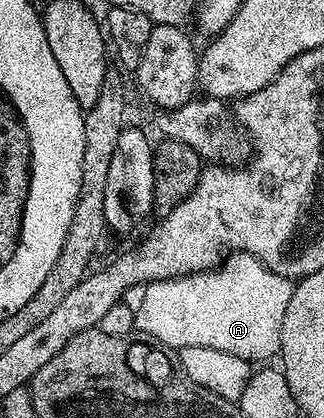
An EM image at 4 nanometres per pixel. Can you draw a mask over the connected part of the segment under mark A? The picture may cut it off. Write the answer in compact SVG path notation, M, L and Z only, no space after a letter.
M258 262L255 267L254 277L245 275L239 271L235 275L235 271L228 265L220 266L213 271L202 271L200 275L185 275L182 279L166 279L161 283L148 283L142 288L143 296L139 299L139 308L134 308L133 323L144 331L148 340L154 341L156 344L162 345L167 349L178 349L181 347L200 347L201 349L219 349L221 353L233 353L233 357L241 357L248 361L256 361L255 359L267 359L263 361L271 361L280 354L279 342L281 341L281 325L285 318L285 311L289 306L291 292L293 290L292 280L281 277L277 273L273 273L263 263Z

